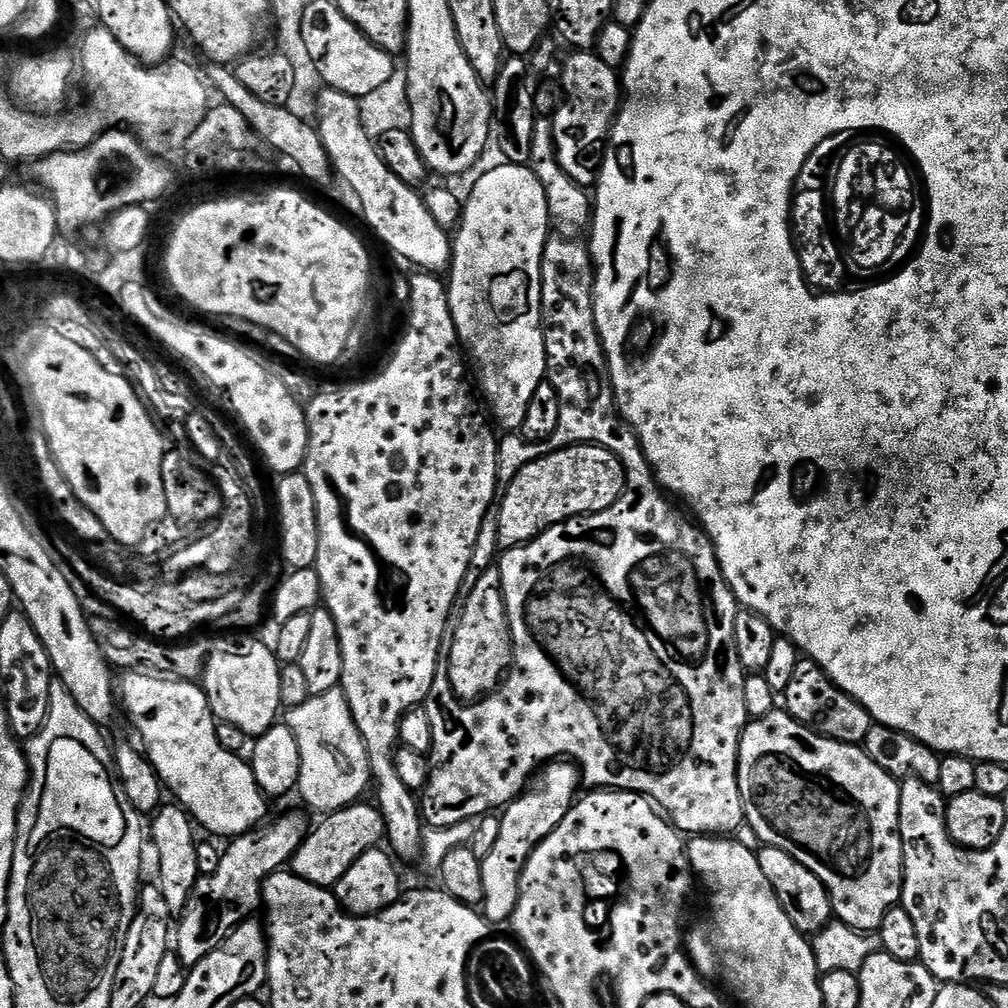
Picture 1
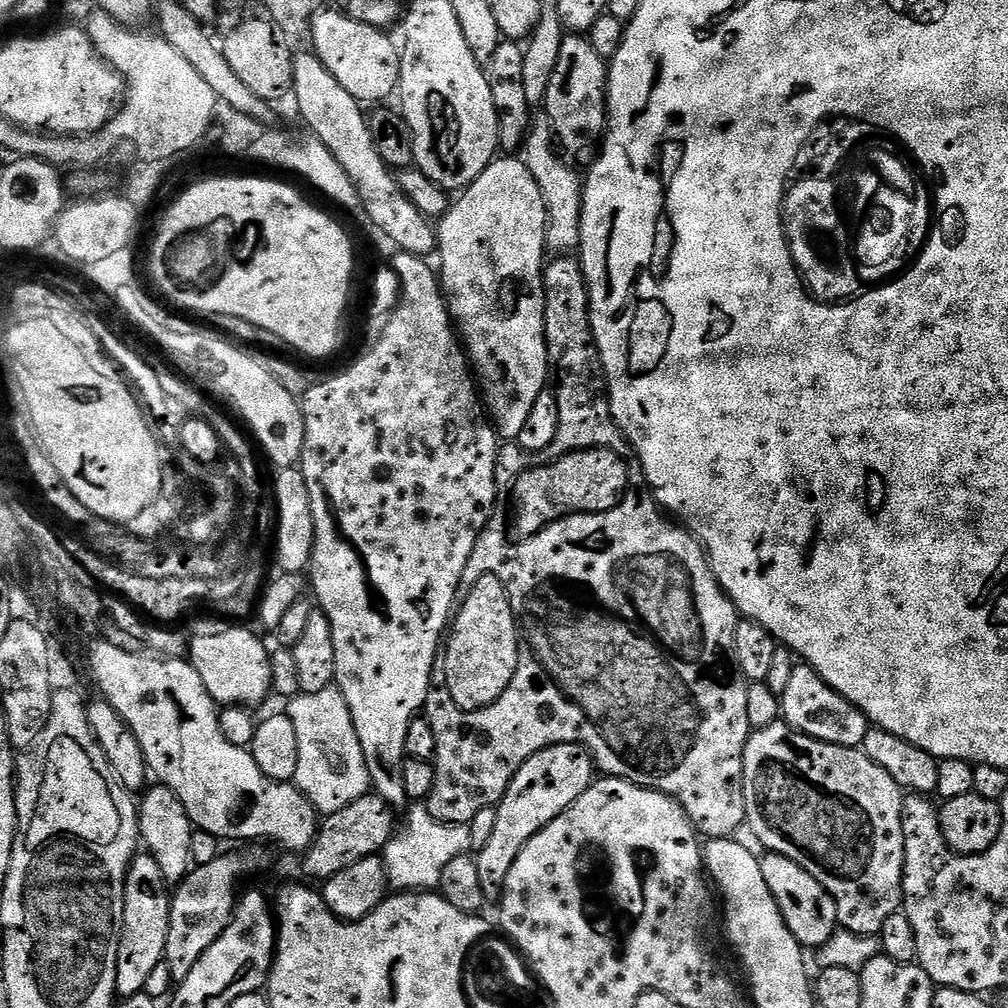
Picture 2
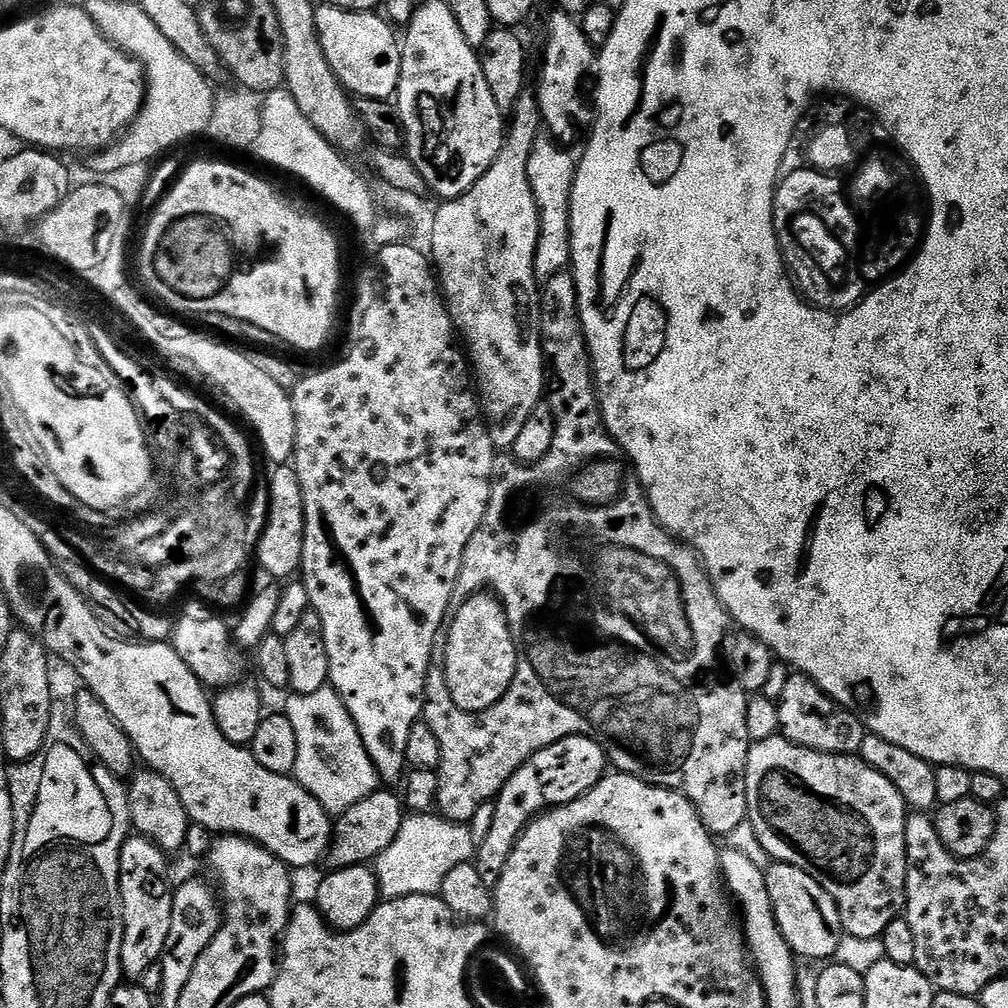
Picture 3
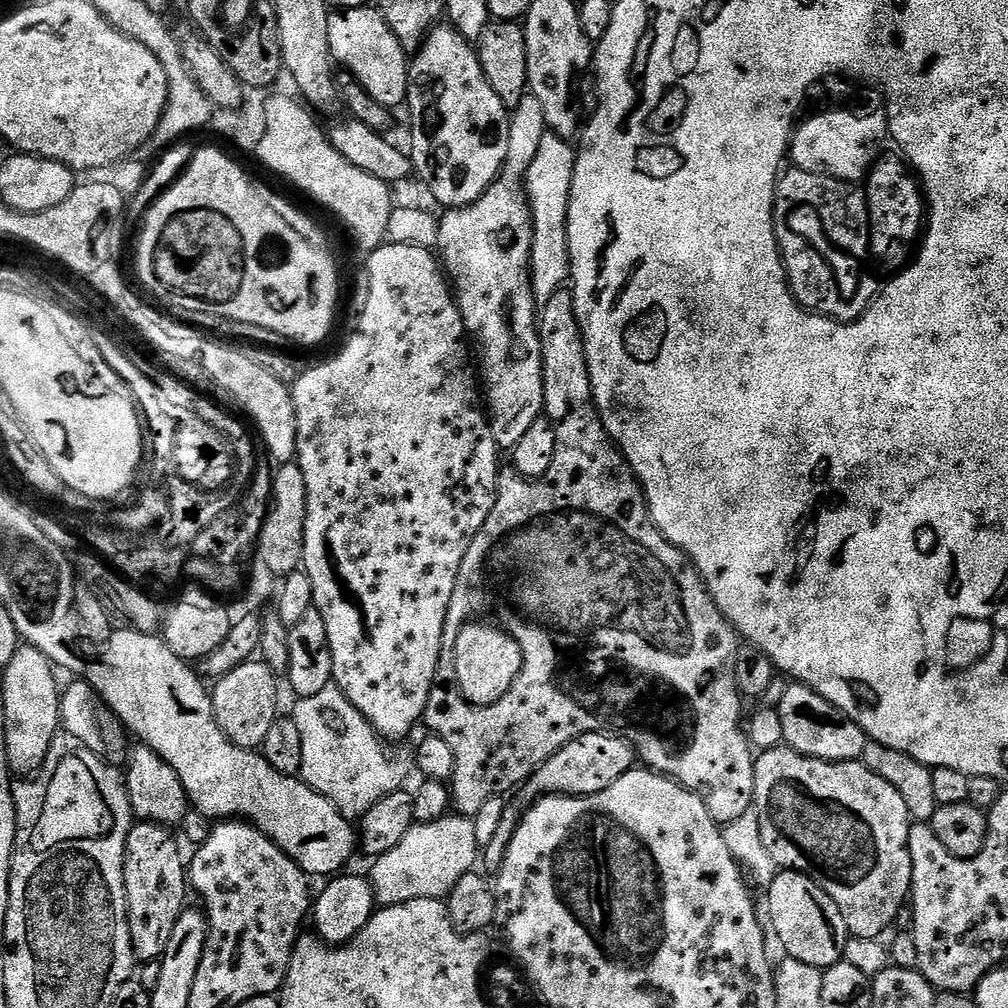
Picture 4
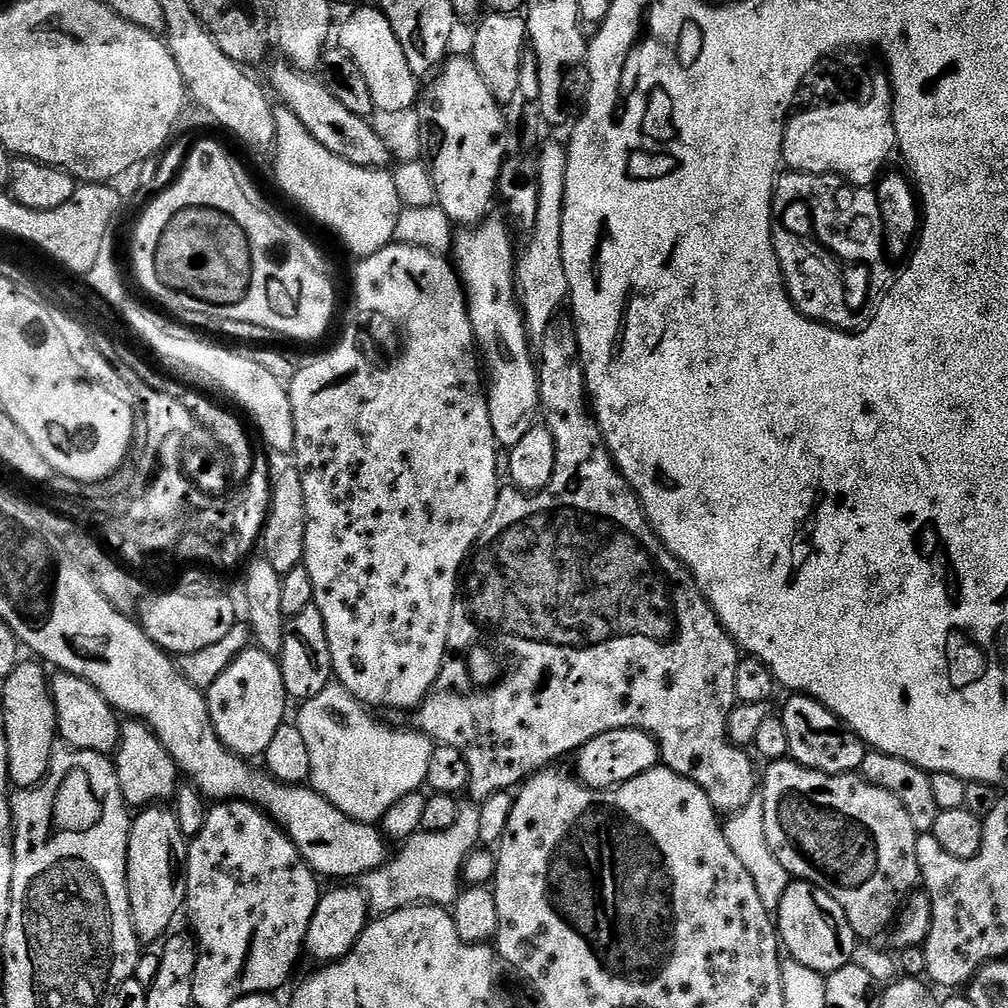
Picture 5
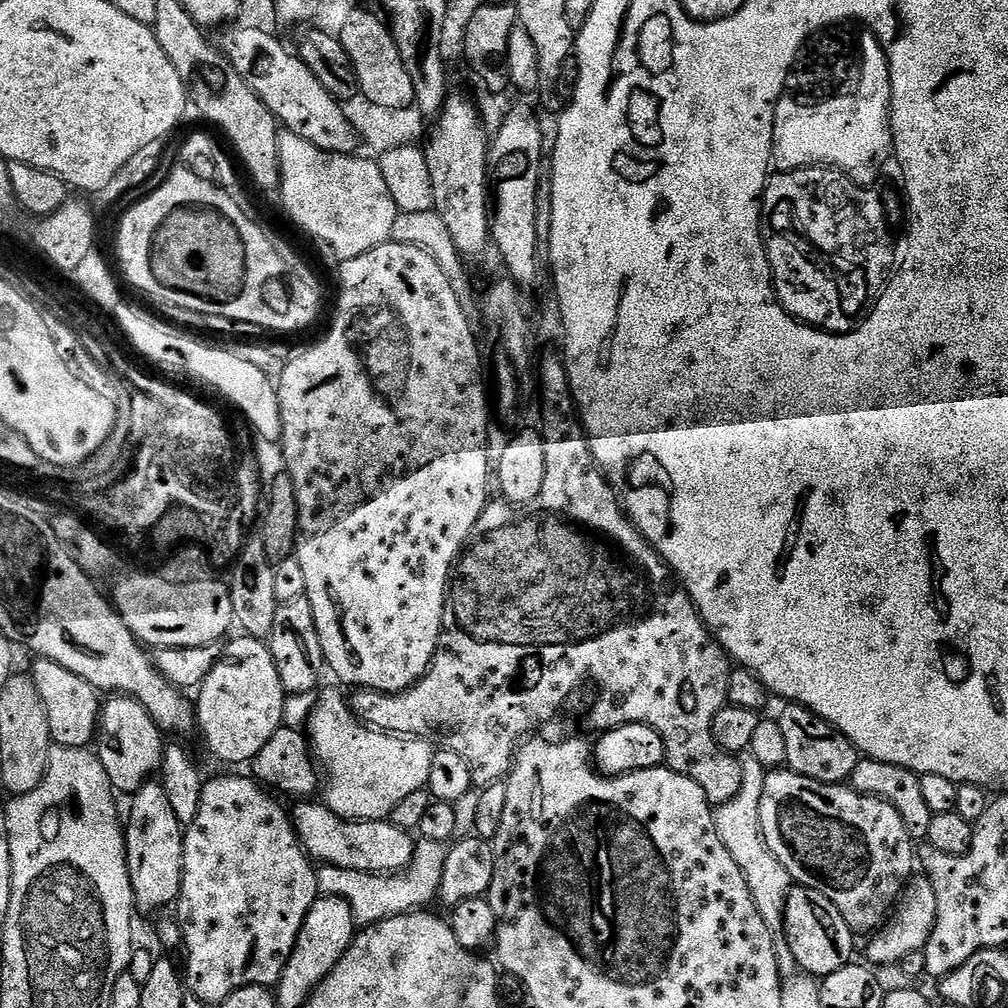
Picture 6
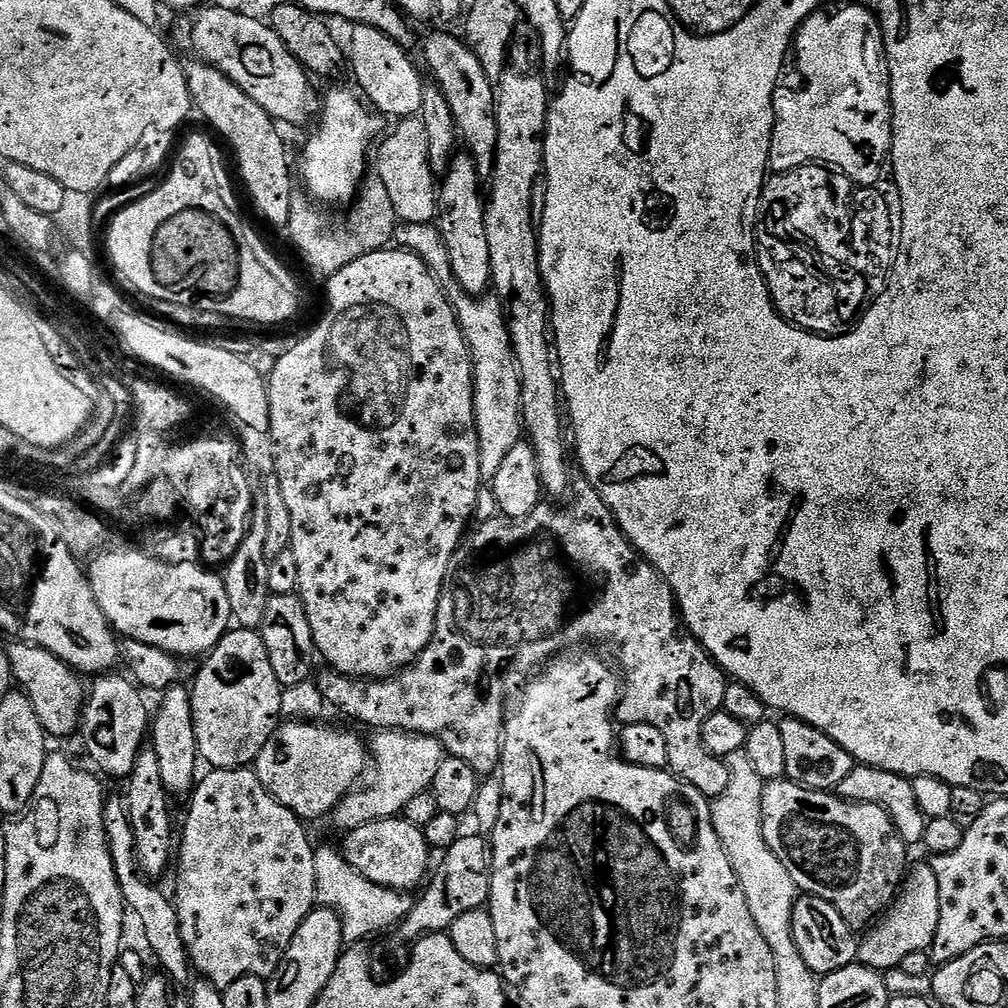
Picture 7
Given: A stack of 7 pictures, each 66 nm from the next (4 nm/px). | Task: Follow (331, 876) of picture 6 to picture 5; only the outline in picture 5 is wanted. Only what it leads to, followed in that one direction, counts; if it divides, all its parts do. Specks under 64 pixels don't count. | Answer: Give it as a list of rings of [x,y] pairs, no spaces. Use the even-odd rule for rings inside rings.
[[[457,826],[445,832],[419,831],[403,841],[400,853],[393,855],[383,868],[365,872],[362,888],[368,898],[368,907],[373,913],[387,914],[400,908],[411,908],[417,904],[451,906],[462,891],[464,863],[480,844],[480,829]]]

